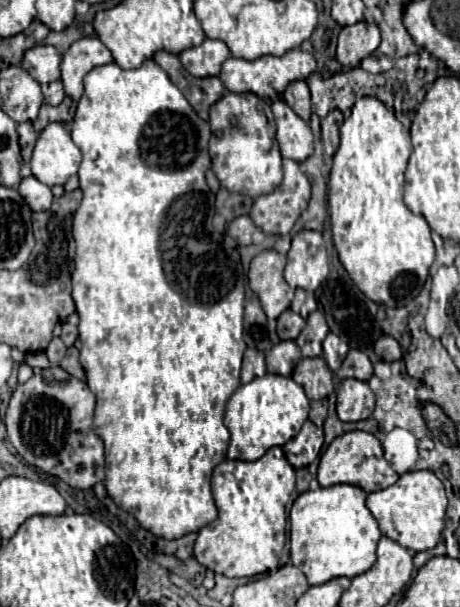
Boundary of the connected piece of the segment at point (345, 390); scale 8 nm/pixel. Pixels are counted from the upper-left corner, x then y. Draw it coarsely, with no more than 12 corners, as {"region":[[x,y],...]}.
{"region":[[349,378],[337,390],[337,416],[359,422],[371,416],[375,394]]}

